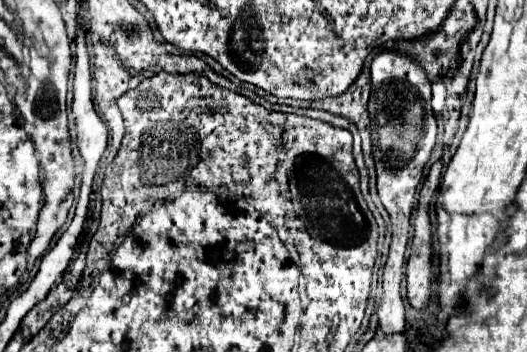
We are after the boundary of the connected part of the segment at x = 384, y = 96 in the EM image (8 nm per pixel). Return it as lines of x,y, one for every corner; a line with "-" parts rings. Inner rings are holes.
382,49
370,65
370,77
372,85
378,85
378,89
372,89
370,101
368,101
368,113
372,119
372,153
376,161
376,173
378,173
378,195
384,205
384,209
390,213
390,221
394,227
390,255
384,267
384,295
378,305
378,319
380,329
384,335
400,333
404,331
404,301
400,295
400,283
402,283
402,269
404,269
404,253
410,233
410,215
414,207
416,187
422,179
422,169
430,159
434,141
436,141
436,117
430,107
430,81
426,77
424,67
420,61
392,49
-
374,109
406,109
402,111
404,117
408,117
410,123
378,123
380,115
374,113

